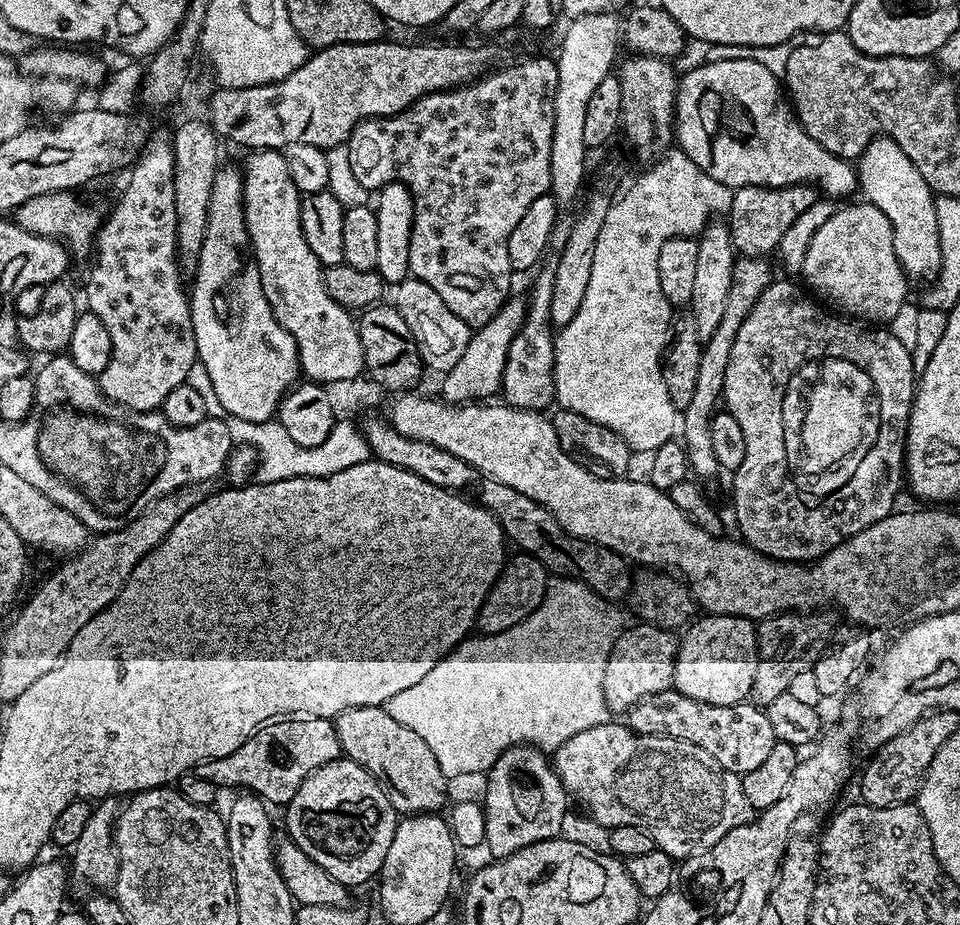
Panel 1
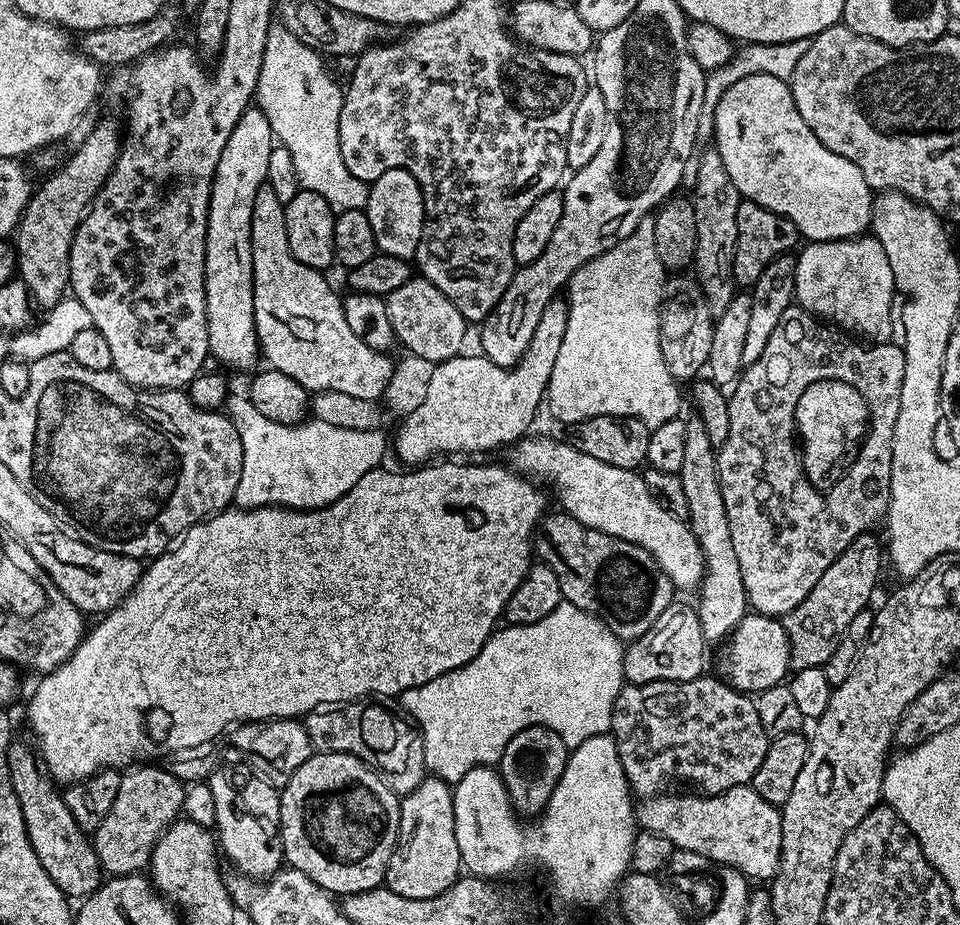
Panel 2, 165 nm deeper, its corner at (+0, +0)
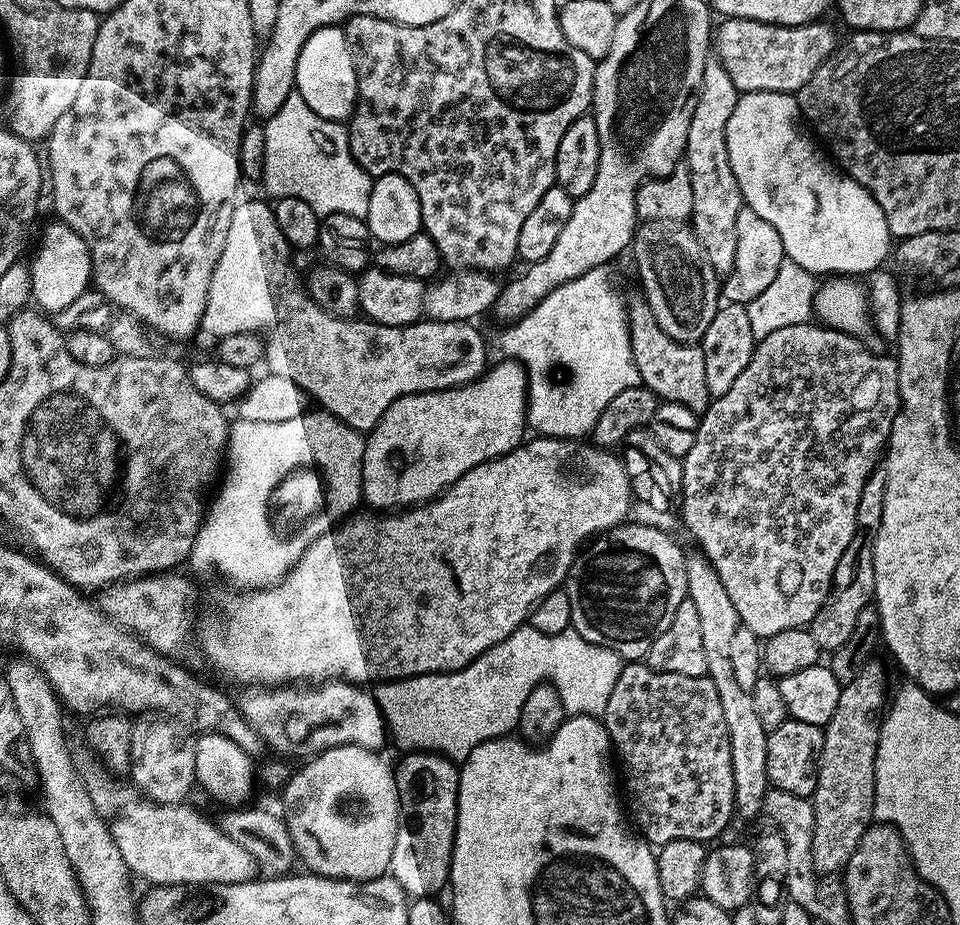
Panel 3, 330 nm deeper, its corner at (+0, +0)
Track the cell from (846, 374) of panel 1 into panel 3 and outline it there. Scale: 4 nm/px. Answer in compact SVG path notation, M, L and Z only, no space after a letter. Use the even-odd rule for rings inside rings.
M819 322L784 326L757 343L746 370L742 370L738 378L734 378L734 386L730 386L730 390L726 390L724 396L715 397L708 405L707 411L700 416L694 446L690 446L690 450L682 458L684 524L704 546L703 555L709 564L716 567L716 573L722 578L741 620L757 638L767 638L782 630L811 625L812 619L824 605L828 591L832 589L834 570L846 546L850 546L850 542L858 535L858 498L862 498L862 488L870 483L871 476L868 475L871 474L876 459L879 456L881 459L885 451L888 435L894 426L894 418L900 409L898 366L891 355L880 355L884 354L867 348L864 342L855 336L839 332Z

